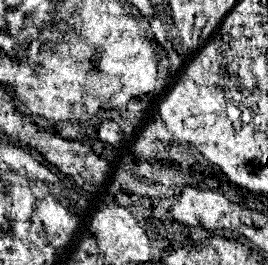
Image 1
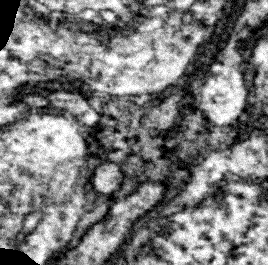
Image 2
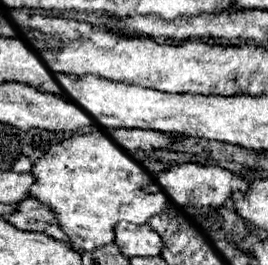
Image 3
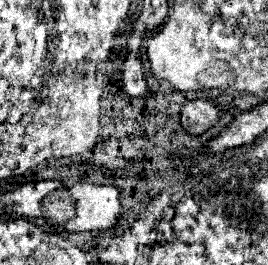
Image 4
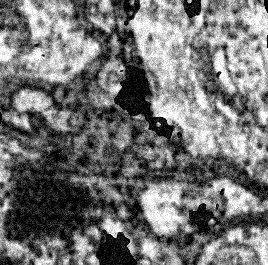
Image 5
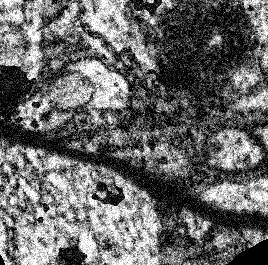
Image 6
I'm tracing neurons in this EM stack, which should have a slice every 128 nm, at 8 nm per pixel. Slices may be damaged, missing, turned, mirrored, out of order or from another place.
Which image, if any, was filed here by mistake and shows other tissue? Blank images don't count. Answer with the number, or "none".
3

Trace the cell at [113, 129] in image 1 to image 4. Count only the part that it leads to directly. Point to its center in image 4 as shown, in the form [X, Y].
[195, 116]

